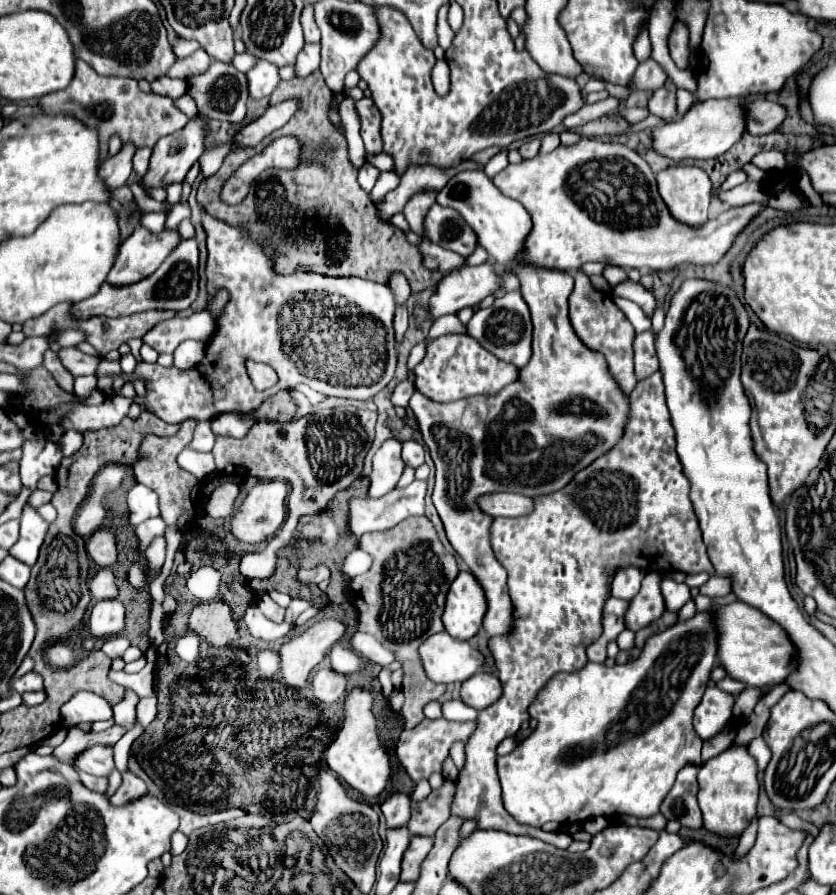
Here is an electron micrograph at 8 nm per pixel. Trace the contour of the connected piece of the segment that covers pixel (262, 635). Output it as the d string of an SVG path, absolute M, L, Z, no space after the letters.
M251 605L245 613L245 623L249 627L249 633L261 641L277 641L277 639L283 639L285 635L289 635L289 631L293 627L281 627L273 621L269 621L257 605Z

